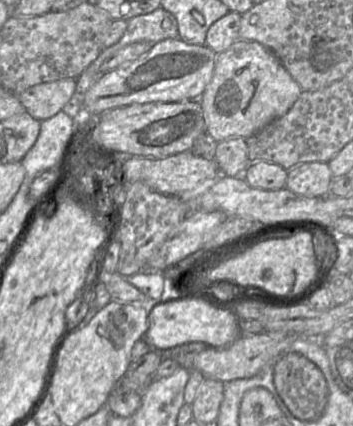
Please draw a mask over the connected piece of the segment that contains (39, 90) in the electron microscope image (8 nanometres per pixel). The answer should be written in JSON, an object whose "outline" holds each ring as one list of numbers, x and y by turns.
{"outline":[[77,78,60,79,34,85,18,95,26,112,43,121,59,113,71,100]]}

